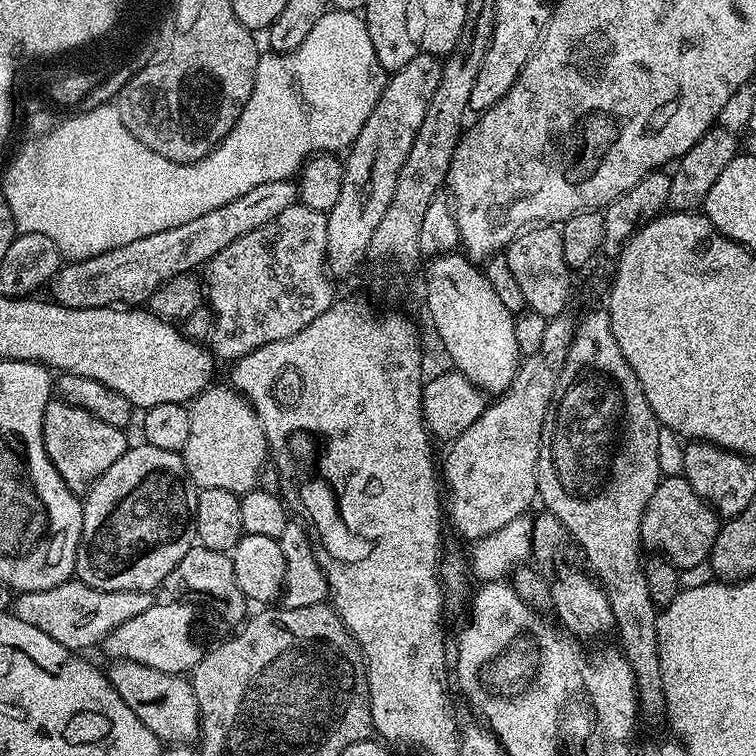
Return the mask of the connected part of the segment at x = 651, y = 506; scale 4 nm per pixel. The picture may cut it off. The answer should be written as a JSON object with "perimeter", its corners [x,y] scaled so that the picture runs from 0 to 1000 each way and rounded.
{"perimeter":[[[881,630],[865,648],[849,680],[847,718],[853,726],[882,735],[896,753],[933,745],[952,705],[954,684],[906,638],[903,630]]]}

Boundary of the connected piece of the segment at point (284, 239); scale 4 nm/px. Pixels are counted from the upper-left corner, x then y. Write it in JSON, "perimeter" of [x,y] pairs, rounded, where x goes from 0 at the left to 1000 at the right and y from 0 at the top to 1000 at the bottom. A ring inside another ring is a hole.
{"perimeter":[[[396,267],[384,271],[368,288],[352,294],[352,299],[341,299],[341,304],[331,304],[331,310],[320,310],[299,331],[288,331],[283,341],[269,351],[269,385],[272,388],[272,402],[282,413],[282,437],[278,446],[278,464],[287,478],[319,476],[325,468],[352,458],[357,452],[368,452],[394,442],[421,415],[431,415],[431,410],[442,401],[439,392],[440,366],[433,352],[434,321],[431,320],[431,299],[434,287],[421,278],[410,278],[410,272]]]}

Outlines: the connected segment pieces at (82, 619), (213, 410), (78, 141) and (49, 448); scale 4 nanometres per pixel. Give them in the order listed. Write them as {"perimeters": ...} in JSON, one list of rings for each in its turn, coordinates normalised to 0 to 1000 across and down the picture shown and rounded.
{"perimeters":[[[[99,765],[82,770],[66,780],[40,780],[25,784],[13,800],[16,813],[29,823],[66,839],[71,849],[97,860],[112,860],[131,853],[151,832],[183,817],[204,798],[201,783],[188,780],[130,780]]],[[[276,511],[253,530],[251,575],[241,599],[249,631],[261,647],[304,648],[313,653],[333,649],[357,599],[341,548],[306,511]]],[[[431,13],[426,19],[426,24],[421,24],[415,40],[410,40],[410,45],[405,45],[405,52],[399,58],[386,69],[345,73],[339,94],[336,119],[331,124],[315,161],[310,161],[304,177],[299,177],[296,187],[272,209],[251,212],[247,217],[237,217],[225,209],[214,209],[214,204],[204,204],[204,198],[198,198],[198,193],[188,193],[188,188],[183,188],[183,183],[177,183],[177,177],[172,177],[172,172],[167,172],[167,167],[161,167],[161,156],[156,151],[152,136],[132,135],[128,143],[122,143],[118,148],[106,148],[102,153],[93,155],[91,159],[81,157],[74,168],[66,172],[66,177],[38,184],[36,187],[38,190],[12,214],[11,224],[5,228],[3,255],[12,270],[13,283],[26,307],[61,310],[61,315],[66,315],[66,320],[71,320],[71,325],[77,325],[81,340],[89,341],[91,345],[112,344],[120,339],[135,336],[140,331],[151,331],[159,325],[167,325],[172,320],[183,320],[183,315],[193,315],[198,310],[209,310],[214,304],[225,304],[230,299],[257,294],[257,288],[267,288],[267,283],[278,283],[278,278],[288,278],[288,272],[299,272],[304,267],[310,267],[310,262],[320,262],[320,257],[331,257],[331,251],[336,251],[336,246],[347,246],[352,241],[386,238],[401,222],[402,213],[409,206],[454,202],[474,183],[480,163],[488,156],[496,138],[507,124],[509,110],[511,97],[495,71],[495,56],[489,56],[489,45],[480,20],[468,16]]],[[[70,526],[56,548],[56,579],[61,590],[61,601],[77,622],[82,638],[94,651],[102,653],[115,652],[124,636],[135,632],[156,606],[172,590],[165,567],[146,563],[146,558],[135,558],[135,553],[124,553],[119,542],[108,542],[103,537],[90,534],[87,530]]]]}

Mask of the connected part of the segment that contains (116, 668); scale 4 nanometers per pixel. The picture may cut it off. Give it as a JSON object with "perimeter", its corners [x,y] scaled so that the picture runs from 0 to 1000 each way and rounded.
{"perimeter":[[[171,873],[149,874],[144,882],[140,893],[157,922],[216,983],[243,987],[263,975],[265,940],[250,898]]]}

